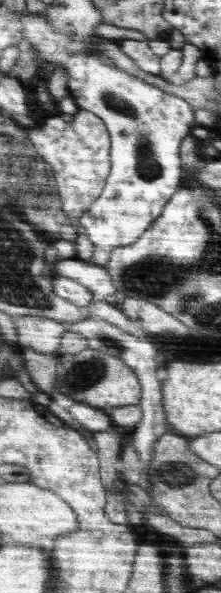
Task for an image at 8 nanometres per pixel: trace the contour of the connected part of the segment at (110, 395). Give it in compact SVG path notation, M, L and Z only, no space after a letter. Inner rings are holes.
M87 347L87 350L75 356L65 356L59 360L54 390L69 396L75 403L87 403L100 410L106 410L109 407L137 405L139 398L143 398L139 381L133 369L120 357Z

